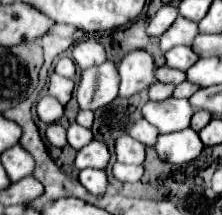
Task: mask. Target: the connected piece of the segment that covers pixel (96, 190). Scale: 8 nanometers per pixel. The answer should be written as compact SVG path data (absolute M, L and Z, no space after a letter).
M82 169L80 171L80 183L92 193L92 195L102 195L108 187L106 173L100 169Z

